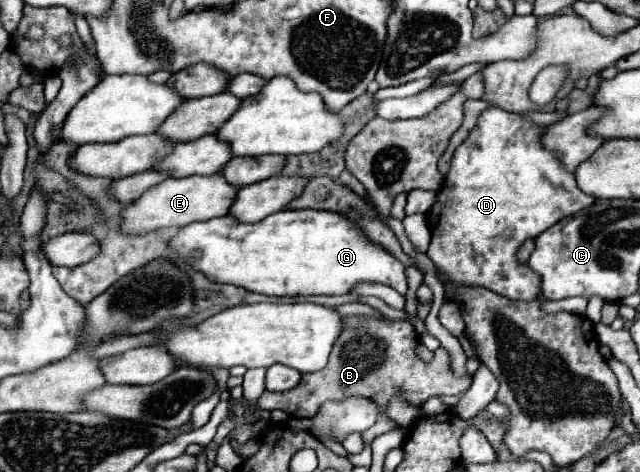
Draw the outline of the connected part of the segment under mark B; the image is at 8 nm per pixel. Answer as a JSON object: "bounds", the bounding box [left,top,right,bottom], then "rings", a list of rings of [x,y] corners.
{"bounds":[258,304,470,418],"rings":[[[342,304],[336,306],[336,312],[344,318],[344,330],[332,346],[326,368],[302,374],[300,384],[288,392],[264,392],[258,398],[258,408],[270,412],[280,408],[292,418],[312,418],[328,400],[340,402],[350,396],[364,396],[380,406],[386,406],[394,394],[402,392],[408,402],[420,406],[430,396],[458,396],[470,388],[470,376],[456,378],[452,374],[450,356],[444,348],[434,352],[430,364],[416,356],[420,340],[416,340],[418,332],[410,322],[388,320],[364,304]]]}

